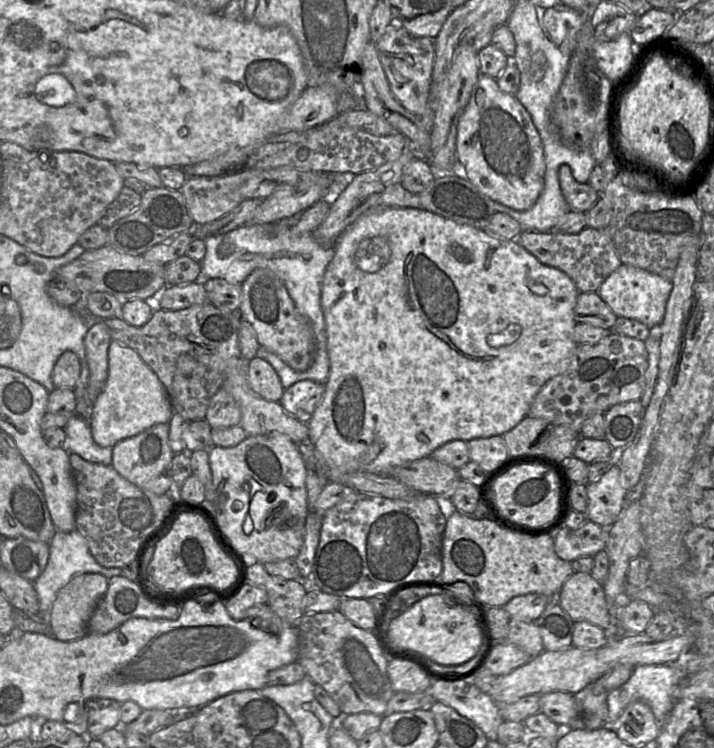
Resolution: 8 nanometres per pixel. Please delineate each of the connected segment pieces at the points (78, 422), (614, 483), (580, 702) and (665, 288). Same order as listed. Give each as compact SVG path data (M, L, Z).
M71 414L63 427L66 435L66 450L86 461L111 465L113 447L101 447L93 440L87 418Z
M618 464L612 465L600 478L588 483L586 489L588 520L604 528L610 528L626 506L627 491L623 486Z
M594 682L574 694L577 714L565 729L595 730L609 725L608 692Z
M621 264L604 280L597 292L617 317L638 320L651 329L663 321L672 288L671 280L635 266Z

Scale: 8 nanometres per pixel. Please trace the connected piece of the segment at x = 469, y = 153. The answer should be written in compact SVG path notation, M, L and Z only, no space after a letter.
M479 75L459 119L456 153L462 174L495 202L525 211L536 203L543 191L546 164L539 132L521 102L503 92L490 76Z

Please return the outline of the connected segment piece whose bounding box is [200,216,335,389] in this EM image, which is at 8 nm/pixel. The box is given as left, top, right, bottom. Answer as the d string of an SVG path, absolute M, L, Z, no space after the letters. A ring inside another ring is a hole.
M299 216L284 218L276 223L245 224L226 234L203 239L206 254L201 264L201 276L206 279L222 278L231 284L242 284L258 268L272 270L284 283L298 311L311 323L316 342L316 354L311 367L303 372L296 371L276 354L262 349L260 355L268 361L280 377L284 389L302 380L311 380L325 385L330 373L327 350L327 332L321 306L321 292L324 274L331 262L335 247L322 246L313 234L294 235L290 229L296 225Z

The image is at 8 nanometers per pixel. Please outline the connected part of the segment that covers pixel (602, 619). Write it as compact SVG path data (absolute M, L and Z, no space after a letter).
M574 572L563 584L556 601L574 622L587 621L605 631L611 625L603 584L590 573Z

